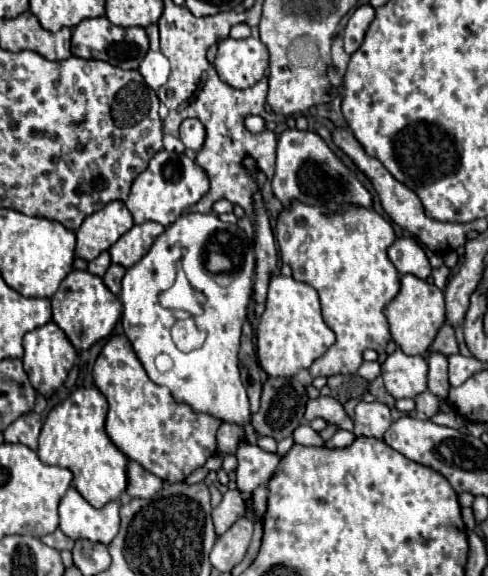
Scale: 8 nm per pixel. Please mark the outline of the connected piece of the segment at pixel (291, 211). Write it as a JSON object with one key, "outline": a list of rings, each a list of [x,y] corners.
{"outline":[[[291,201],[291,205],[283,209],[277,217],[275,241],[279,245],[281,261],[287,263],[293,271],[293,279],[311,285],[319,293],[323,319],[337,337],[333,347],[329,347],[327,353],[309,367],[309,375],[315,379],[315,377],[331,377],[339,373],[341,375],[355,373],[363,363],[365,349],[375,349],[377,353],[383,353],[391,339],[387,317],[383,315],[383,305],[389,299],[393,299],[399,291],[399,273],[387,257],[387,249],[395,241],[393,227],[373,209],[349,205],[341,213],[331,213],[331,209],[323,205],[315,207],[315,205],[305,205],[301,201]]]}

